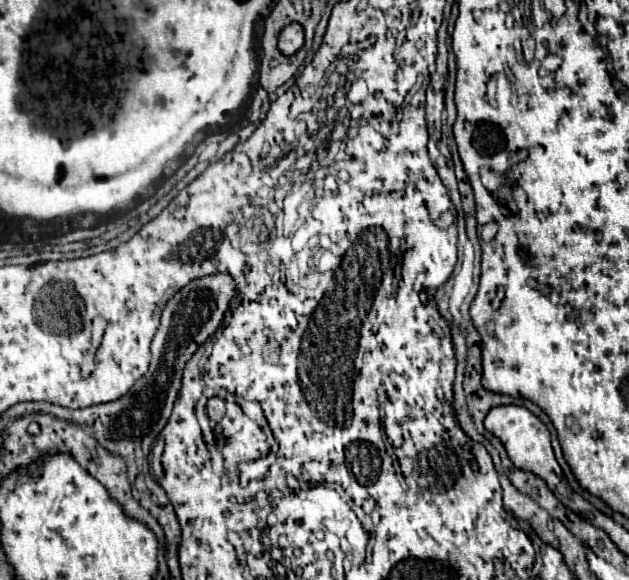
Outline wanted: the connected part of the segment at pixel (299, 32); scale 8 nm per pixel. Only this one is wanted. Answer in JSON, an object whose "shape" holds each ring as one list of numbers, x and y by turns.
{"shape":[[291,23,279,35,279,51,283,55,293,55,303,47,303,39,303,27,299,23]]}

